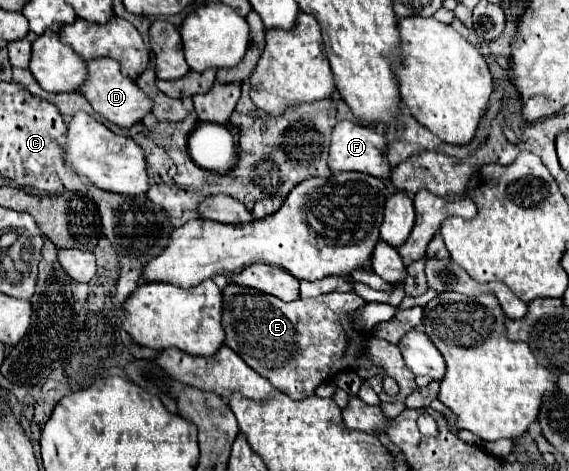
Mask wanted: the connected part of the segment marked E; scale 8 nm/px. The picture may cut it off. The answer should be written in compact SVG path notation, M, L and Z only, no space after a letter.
M229 282L223 288L223 320L221 320L221 324L225 330L225 346L229 346L235 354L239 354L245 360L245 364L249 364L257 374L267 378L277 390L285 392L293 400L303 400L303 398L311 396L321 382L333 378L341 370L353 368L353 364L359 358L365 358L365 360L375 362L379 368L383 368L385 374L395 378L399 384L399 394L389 396L383 390L383 376L377 374L375 378L369 380L373 390L377 392L377 396L385 402L403 402L417 388L415 374L405 366L399 346L387 342L387 340L381 340L381 338L367 340L363 334L359 334L353 328L351 316L363 304L365 304L365 300L361 296L357 296L355 292L345 292L345 294L331 292L331 294L323 294L321 298L299 298L295 302L283 302L269 294L261 294L261 290L249 290L247 286L237 286L237 284Z

